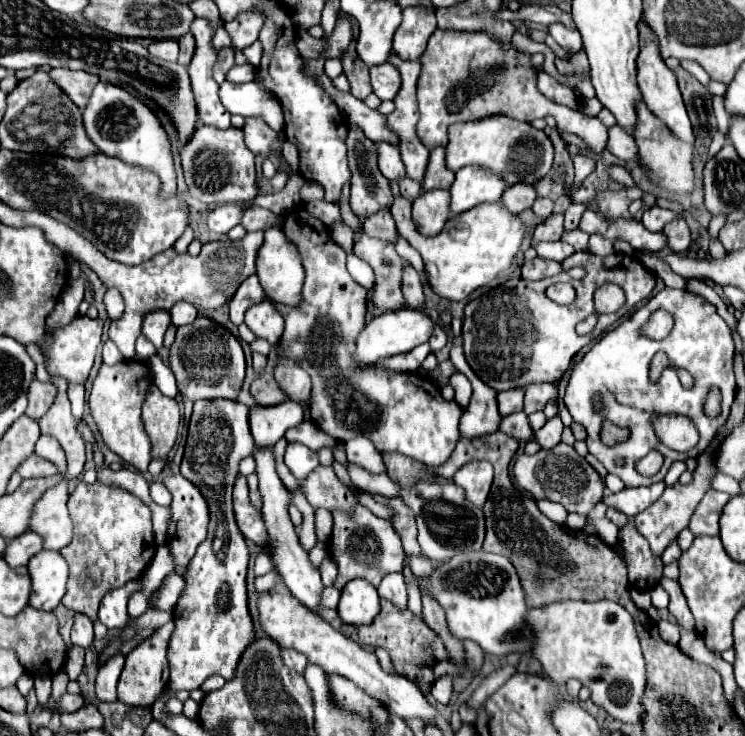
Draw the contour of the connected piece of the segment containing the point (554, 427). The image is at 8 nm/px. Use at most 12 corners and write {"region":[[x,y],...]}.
{"region":[[559,416],[535,432],[541,448],[561,442],[563,422]]}

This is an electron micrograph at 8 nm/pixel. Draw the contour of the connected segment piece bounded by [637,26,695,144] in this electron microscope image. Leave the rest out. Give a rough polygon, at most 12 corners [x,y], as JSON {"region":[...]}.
{"region":[[639,28],[637,84],[643,102],[677,136],[695,144],[675,74],[655,36]]}

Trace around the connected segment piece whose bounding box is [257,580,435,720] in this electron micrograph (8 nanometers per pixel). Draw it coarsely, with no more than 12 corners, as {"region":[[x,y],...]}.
{"region":[[279,580],[259,596],[259,624],[279,646],[359,684],[389,712],[435,708],[375,652],[335,632]]}

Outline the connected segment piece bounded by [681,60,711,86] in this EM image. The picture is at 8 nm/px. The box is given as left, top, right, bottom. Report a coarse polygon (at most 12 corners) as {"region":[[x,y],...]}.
{"region":[[683,60],[681,66],[707,86],[711,78],[697,62]]}

